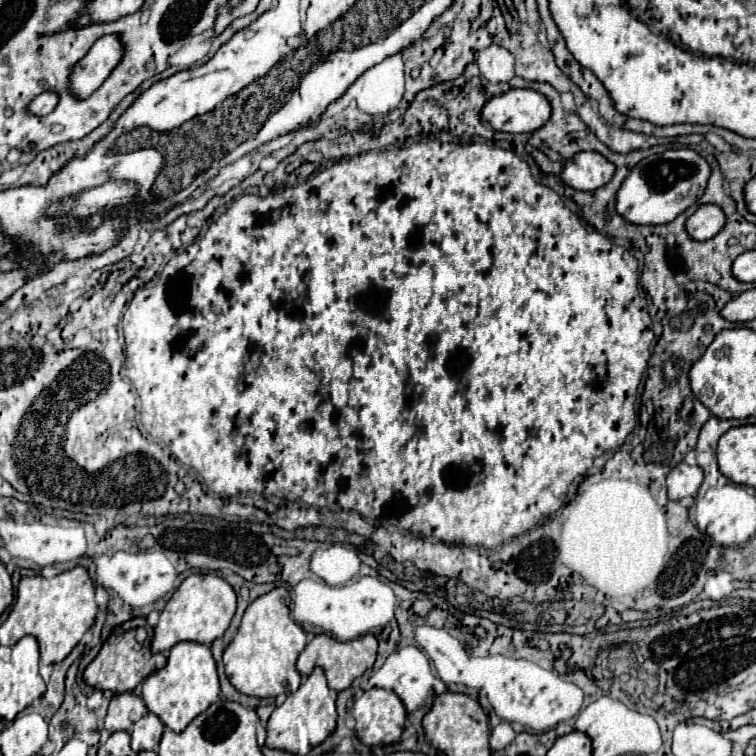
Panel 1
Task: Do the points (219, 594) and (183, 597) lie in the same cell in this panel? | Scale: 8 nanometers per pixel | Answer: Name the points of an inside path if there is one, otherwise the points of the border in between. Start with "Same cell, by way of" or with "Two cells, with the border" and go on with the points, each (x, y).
Same cell, by way of (201, 597)

